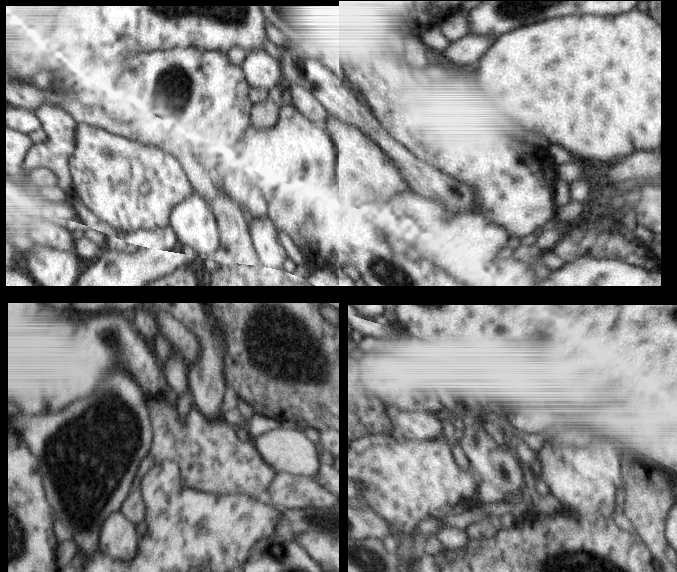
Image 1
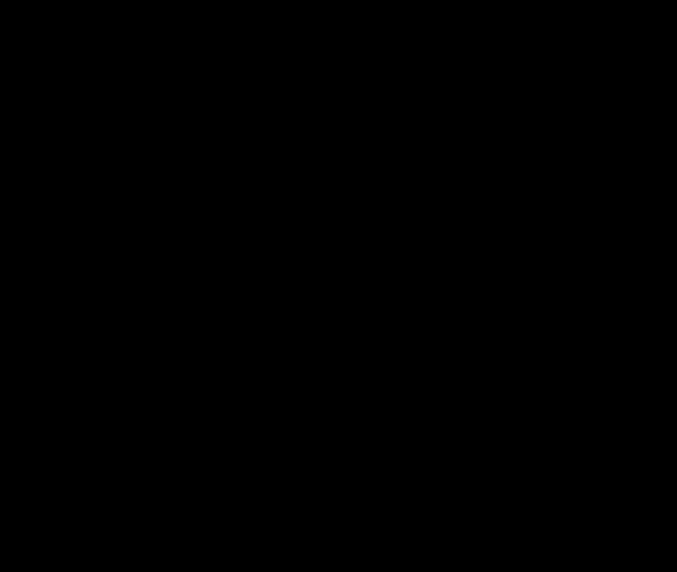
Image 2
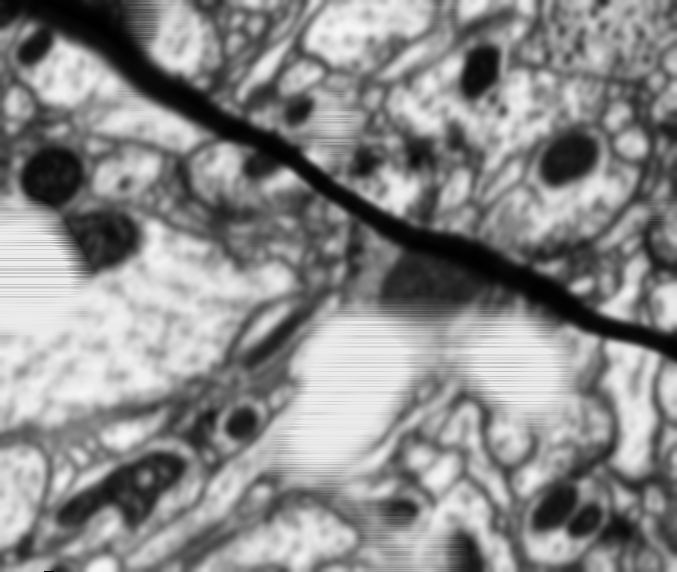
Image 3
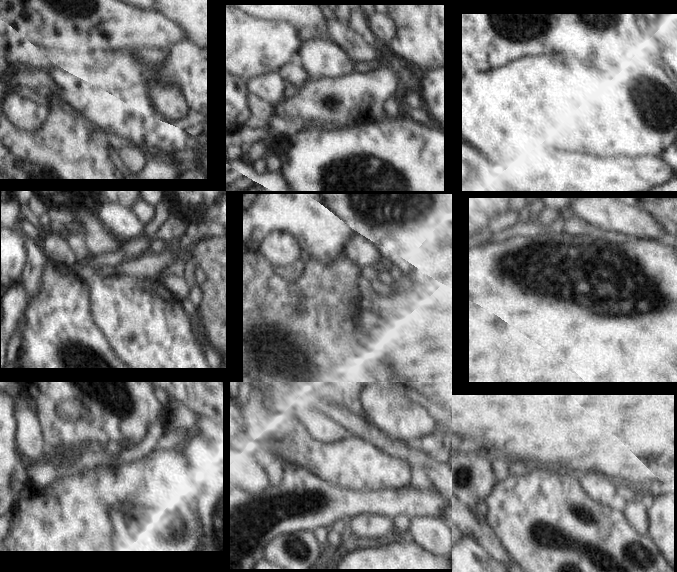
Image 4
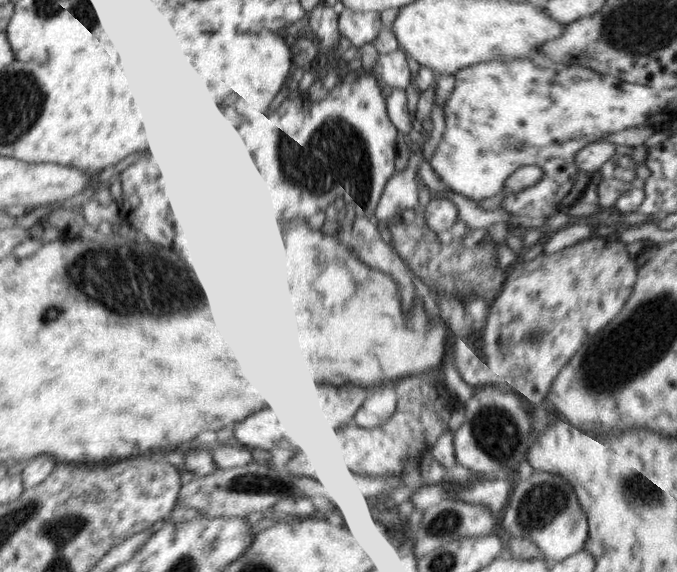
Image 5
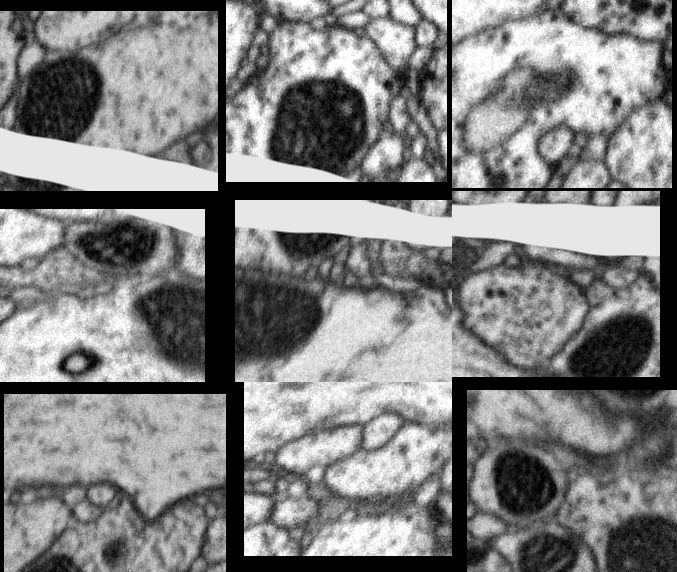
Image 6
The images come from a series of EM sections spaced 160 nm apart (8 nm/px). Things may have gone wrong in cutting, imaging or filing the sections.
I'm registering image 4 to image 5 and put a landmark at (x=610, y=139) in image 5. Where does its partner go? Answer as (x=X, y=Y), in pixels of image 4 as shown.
(x=105, y=145)

